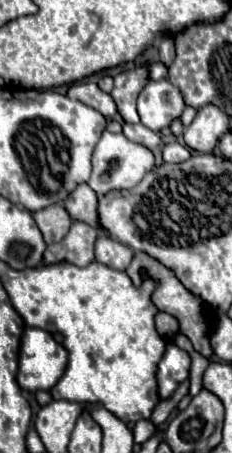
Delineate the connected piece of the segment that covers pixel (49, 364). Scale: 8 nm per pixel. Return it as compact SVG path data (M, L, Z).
M25 329L17 373L21 389L31 393L53 389L61 379L61 373L65 373L67 359L65 347L57 343L49 331Z

